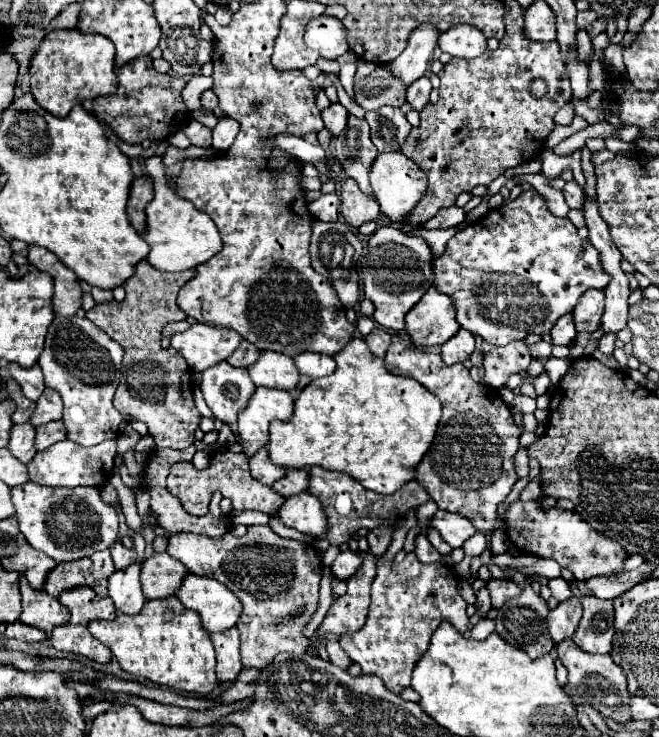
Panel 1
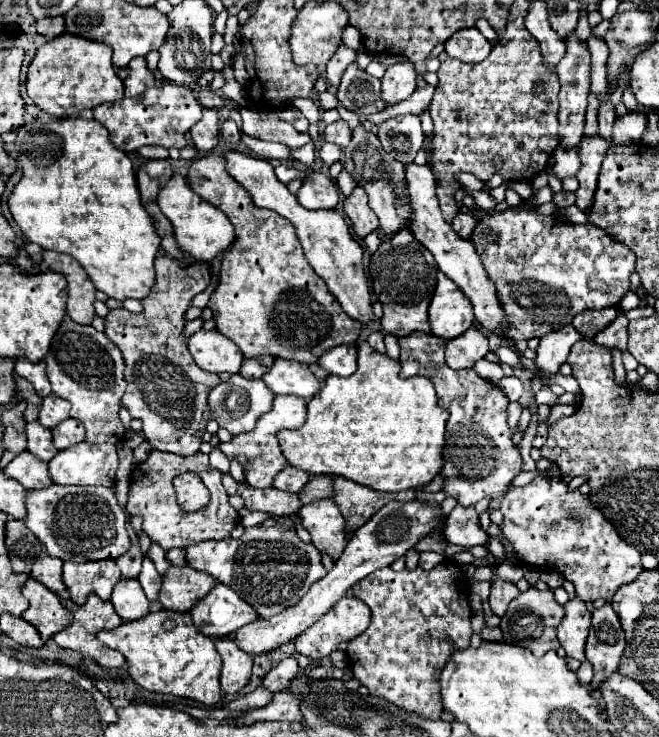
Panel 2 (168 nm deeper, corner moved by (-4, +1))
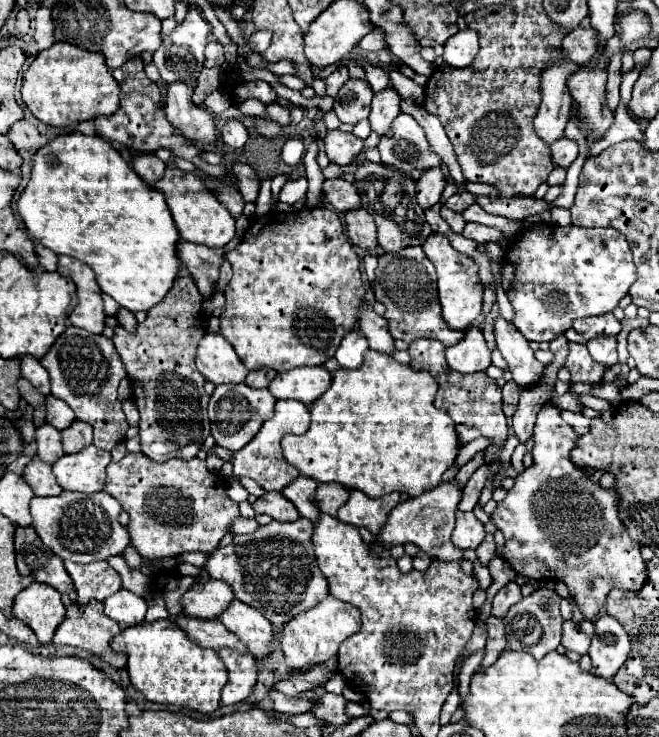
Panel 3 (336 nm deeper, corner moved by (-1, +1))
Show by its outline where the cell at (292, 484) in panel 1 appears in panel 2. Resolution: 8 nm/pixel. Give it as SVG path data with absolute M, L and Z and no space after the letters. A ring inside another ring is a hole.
M311 476L307 486L303 486L303 490L299 492L299 498L303 504L321 500L321 498L331 498L333 494L333 480L331 478L315 478Z

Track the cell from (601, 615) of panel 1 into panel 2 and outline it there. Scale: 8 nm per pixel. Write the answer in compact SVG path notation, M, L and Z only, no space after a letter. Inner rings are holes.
M609 604L595 608L585 646L587 660L593 664L595 670L595 676L591 680L593 688L597 688L599 682L603 682L611 672L617 670L623 650L625 634L615 610Z

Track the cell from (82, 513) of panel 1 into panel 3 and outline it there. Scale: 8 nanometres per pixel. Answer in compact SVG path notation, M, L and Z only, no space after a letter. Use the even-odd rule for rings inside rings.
M64 492L50 498L36 496L30 502L30 512L34 518L32 526L36 528L38 536L62 560L90 564L122 554L122 550L130 544L128 530L118 522L118 514L122 512L122 508L118 500L114 500L106 492L90 496L80 492Z

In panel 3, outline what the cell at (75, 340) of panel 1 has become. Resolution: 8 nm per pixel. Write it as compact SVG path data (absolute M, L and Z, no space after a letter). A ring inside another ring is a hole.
M68 326L66 332L52 344L48 354L40 360L40 364L50 374L52 396L64 400L76 412L76 420L94 426L94 444L98 448L110 452L126 438L128 422L118 400L118 384L126 376L126 370L112 340L102 334L90 334L82 328Z

